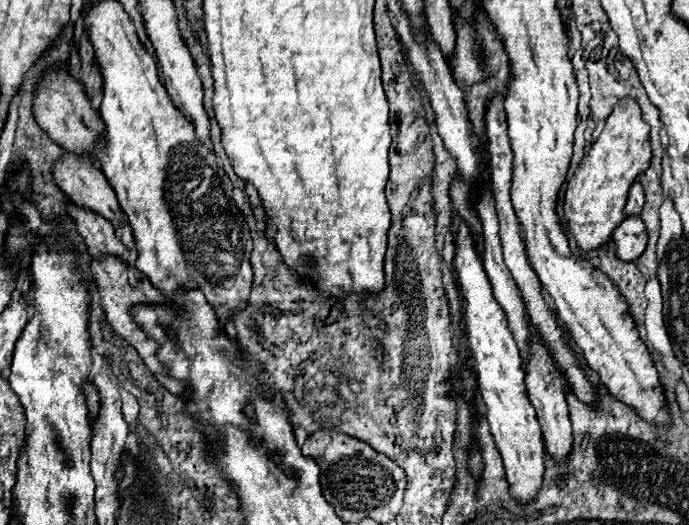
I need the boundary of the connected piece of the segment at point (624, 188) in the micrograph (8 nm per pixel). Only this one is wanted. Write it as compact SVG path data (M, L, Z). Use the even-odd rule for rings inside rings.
M632 98L620 100L606 120L598 140L584 154L572 180L566 186L564 216L570 232L582 252L592 252L610 242L610 234L624 220L626 194L632 182L650 164L650 138L648 124L640 116L640 108Z

